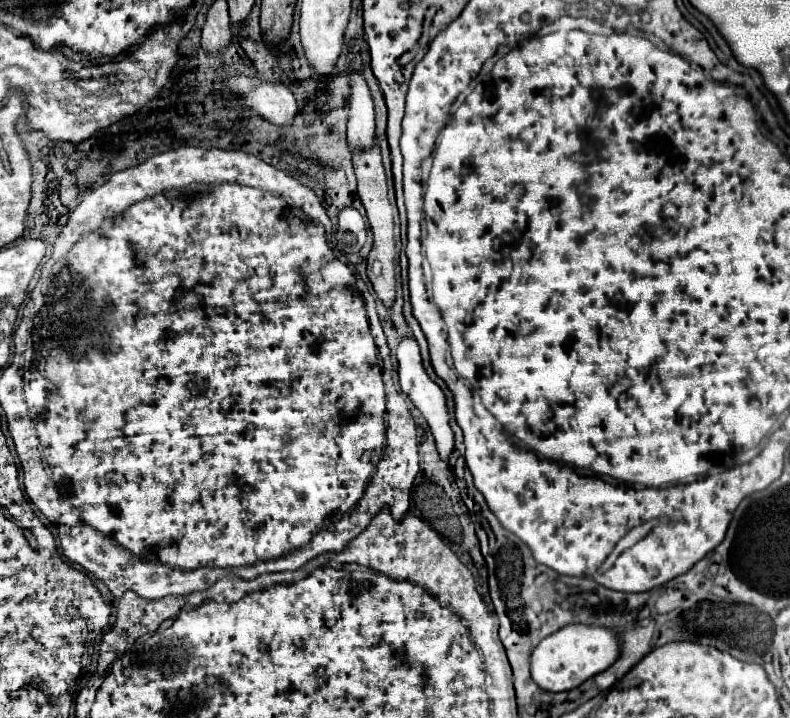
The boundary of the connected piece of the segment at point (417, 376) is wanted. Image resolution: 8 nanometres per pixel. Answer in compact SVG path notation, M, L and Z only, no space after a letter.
M405 336L401 338L399 346L397 346L397 374L399 374L399 384L401 384L401 390L413 400L413 404L419 408L419 412L425 416L433 436L435 436L435 444L437 444L437 450L439 450L439 456L443 460L449 458L449 454L453 452L455 444L453 444L453 432L449 428L449 414L447 414L447 406L445 406L445 394L443 390L427 376L423 364L421 364L421 354L419 354L419 346L415 342L413 336Z

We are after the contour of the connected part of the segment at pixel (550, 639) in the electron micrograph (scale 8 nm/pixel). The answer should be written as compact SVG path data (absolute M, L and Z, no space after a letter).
M569 624L543 638L531 654L531 678L549 692L567 692L609 668L621 654L621 634L607 626Z

